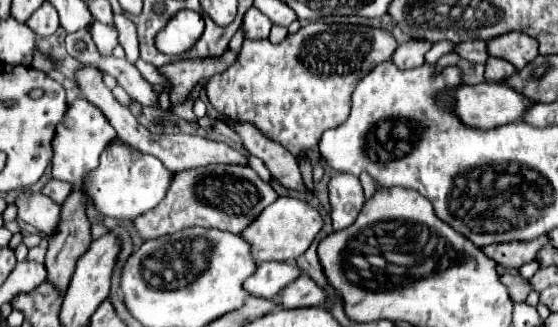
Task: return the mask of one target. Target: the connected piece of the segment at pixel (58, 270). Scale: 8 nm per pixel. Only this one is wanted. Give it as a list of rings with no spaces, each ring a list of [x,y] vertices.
[[[81,187],[73,189],[71,195],[67,197],[67,201],[63,203],[63,211],[61,211],[61,225],[57,229],[57,233],[53,237],[49,237],[49,251],[45,257],[45,267],[49,271],[49,283],[57,285],[61,291],[67,289],[71,275],[75,271],[75,263],[77,259],[89,249],[91,245],[91,223],[85,215],[85,207],[87,207],[87,195]]]

